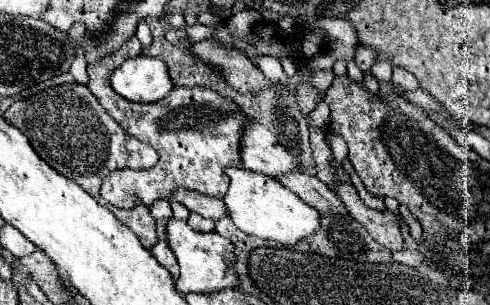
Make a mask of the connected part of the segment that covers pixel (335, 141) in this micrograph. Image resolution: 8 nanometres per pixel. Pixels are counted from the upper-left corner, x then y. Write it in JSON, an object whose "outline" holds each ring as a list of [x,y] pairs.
{"outline":[[[326,129],[325,132],[328,134],[328,144],[333,151],[334,159],[339,165],[341,165],[343,159],[348,155],[347,144],[342,137],[332,133],[330,129]]]}

